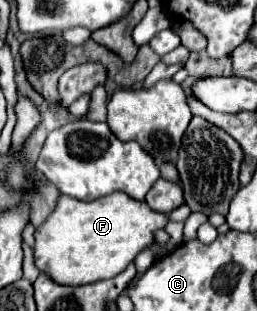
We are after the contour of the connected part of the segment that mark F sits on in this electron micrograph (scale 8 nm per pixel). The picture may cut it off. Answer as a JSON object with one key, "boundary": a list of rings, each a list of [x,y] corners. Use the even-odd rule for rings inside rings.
{"boundary":[[[113,192],[105,198],[93,200],[93,202],[79,202],[77,198],[69,198],[61,194],[57,198],[57,208],[47,216],[47,220],[37,228],[35,232],[35,246],[33,246],[33,258],[35,266],[49,274],[51,280],[57,280],[57,284],[65,286],[83,286],[93,284],[105,278],[117,276],[133,258],[153,242],[153,232],[163,228],[167,224],[167,216],[151,210],[145,202],[133,200],[125,192]]]}

